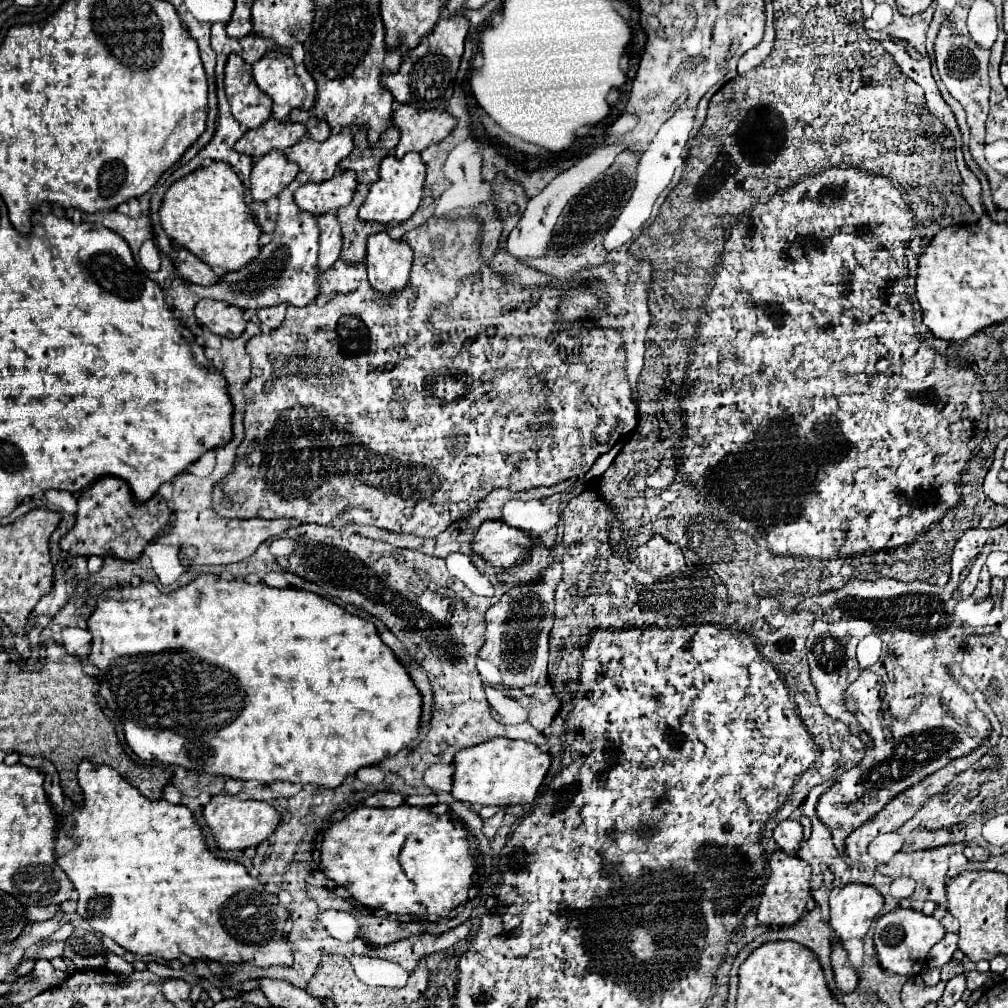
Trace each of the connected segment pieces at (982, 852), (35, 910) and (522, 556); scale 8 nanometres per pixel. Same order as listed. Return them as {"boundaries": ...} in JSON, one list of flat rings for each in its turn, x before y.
{"boundaries":[[[966,846,966,848,964,848,964,856,966,856,968,860,978,860,978,862,982,862,982,860,986,860,986,858,990,856,990,852,988,852,986,848,980,848,980,846]],[[29,906,26,907,26,915,29,921,31,922,40,922,46,921,48,918,52,918,58,910,60,910,60,906]],[[484,522,472,540,472,548,496,568,512,568,528,558,534,540,504,522]]]}

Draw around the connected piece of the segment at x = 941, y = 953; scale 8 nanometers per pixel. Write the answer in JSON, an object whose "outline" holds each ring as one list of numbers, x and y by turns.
{"outline":[[946,932,946,936,930,950,928,964,934,966,934,968,942,968,946,962,950,962,952,960,952,954,956,950,956,942,958,942,958,934]]}

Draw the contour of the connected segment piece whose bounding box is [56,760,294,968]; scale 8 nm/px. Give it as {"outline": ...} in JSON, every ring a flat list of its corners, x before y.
{"outline":[[88,760,78,766,78,782,84,794,84,804,76,806,76,810,70,816,66,816,66,822,58,828,60,836,58,836,56,852,58,852,58,866,68,874,68,878,72,880,78,892,78,914,84,920,88,920,88,924,94,930,112,938,116,944,120,944,124,950,132,954,156,956,166,962,176,960,180,954,188,954,192,958,212,960,224,966,226,964,252,964,258,968,270,968,270,966,292,966,294,964,292,944,288,942,288,938,284,938,284,934,276,934,276,926,280,926,280,904,272,906,272,902,264,902,266,886,262,886,258,878,252,878,240,862,220,860,208,850,202,830,186,806,182,804,174,806,166,800,148,800,134,786,130,786,130,782,126,782,116,770,112,770,110,766,94,766]]}

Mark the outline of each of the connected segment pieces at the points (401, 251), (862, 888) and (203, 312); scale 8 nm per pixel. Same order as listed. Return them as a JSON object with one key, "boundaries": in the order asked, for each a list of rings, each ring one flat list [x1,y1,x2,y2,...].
{"boundaries":[[[386,232,368,238,366,268,374,290,392,294,408,284,412,266,412,248,406,240,392,240]],[[850,882,830,892,830,926,840,940,864,938,884,906,884,896,868,884]],[[200,300,196,304,196,318,210,332,220,334,220,336,228,336,228,338,240,336,246,328,244,310,240,310,236,306,228,306,226,302]]]}

